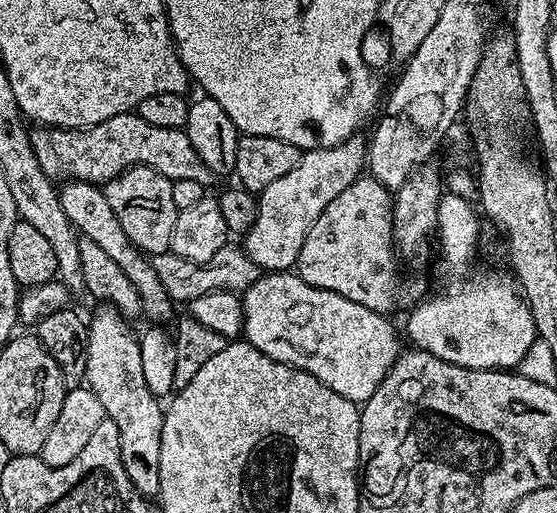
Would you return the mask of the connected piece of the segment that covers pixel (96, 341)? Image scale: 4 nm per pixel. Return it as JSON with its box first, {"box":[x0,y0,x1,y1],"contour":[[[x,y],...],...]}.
{"box":[85,308,165,496],"contour":[[[101,308],[97,315],[88,319],[89,343],[87,344],[87,368],[85,382],[88,389],[99,396],[103,404],[105,416],[119,428],[121,437],[121,463],[127,476],[134,486],[146,496],[156,495],[159,491],[159,444],[163,436],[163,420],[165,412],[158,395],[147,388],[147,380],[143,377],[143,360],[139,360],[139,338],[136,333],[129,331],[126,315],[116,308]]]}

